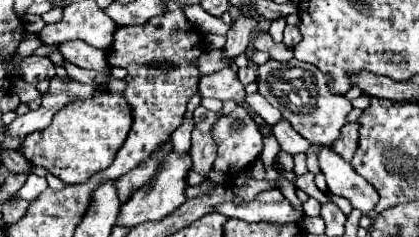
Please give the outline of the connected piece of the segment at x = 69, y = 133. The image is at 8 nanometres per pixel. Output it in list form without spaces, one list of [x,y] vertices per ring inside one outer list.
[[[95,91],[95,97],[89,101],[73,101],[67,103],[63,109],[59,109],[51,121],[49,127],[35,131],[31,135],[25,137],[23,145],[21,145],[21,153],[33,163],[33,165],[41,165],[45,167],[51,175],[59,177],[65,185],[77,185],[87,181],[91,175],[95,175],[97,171],[107,169],[117,151],[121,149],[121,145],[127,139],[127,133],[131,129],[131,109],[129,105],[125,105],[123,93],[105,93],[105,91]]]

